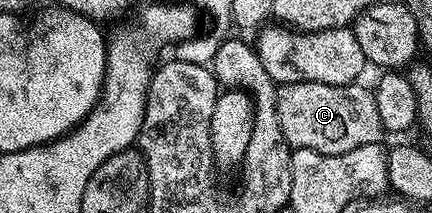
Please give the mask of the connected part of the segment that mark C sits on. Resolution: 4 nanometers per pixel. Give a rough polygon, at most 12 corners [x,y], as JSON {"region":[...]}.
{"region":[[361,84],[278,85],[293,150],[342,154],[386,137]]}

